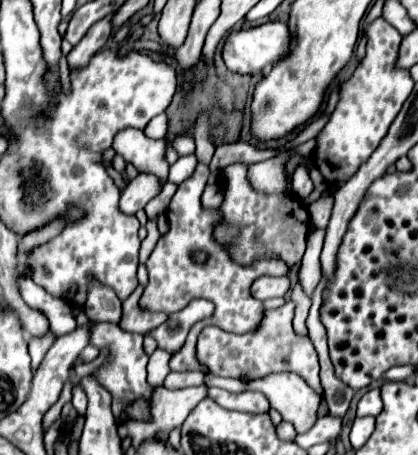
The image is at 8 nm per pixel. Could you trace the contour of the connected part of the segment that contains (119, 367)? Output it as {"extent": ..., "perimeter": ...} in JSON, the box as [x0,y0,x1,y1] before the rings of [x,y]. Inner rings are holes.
{"extent":[92,324,152,424],"perimeter":[[[98,324],[92,328],[92,346],[98,350],[108,348],[106,360],[92,372],[92,376],[98,380],[98,384],[104,384],[112,396],[112,414],[116,424],[122,424],[124,420],[150,420],[150,398],[152,398],[152,386],[146,382],[146,364],[148,354],[142,348],[140,334],[124,332],[116,324]]]}

